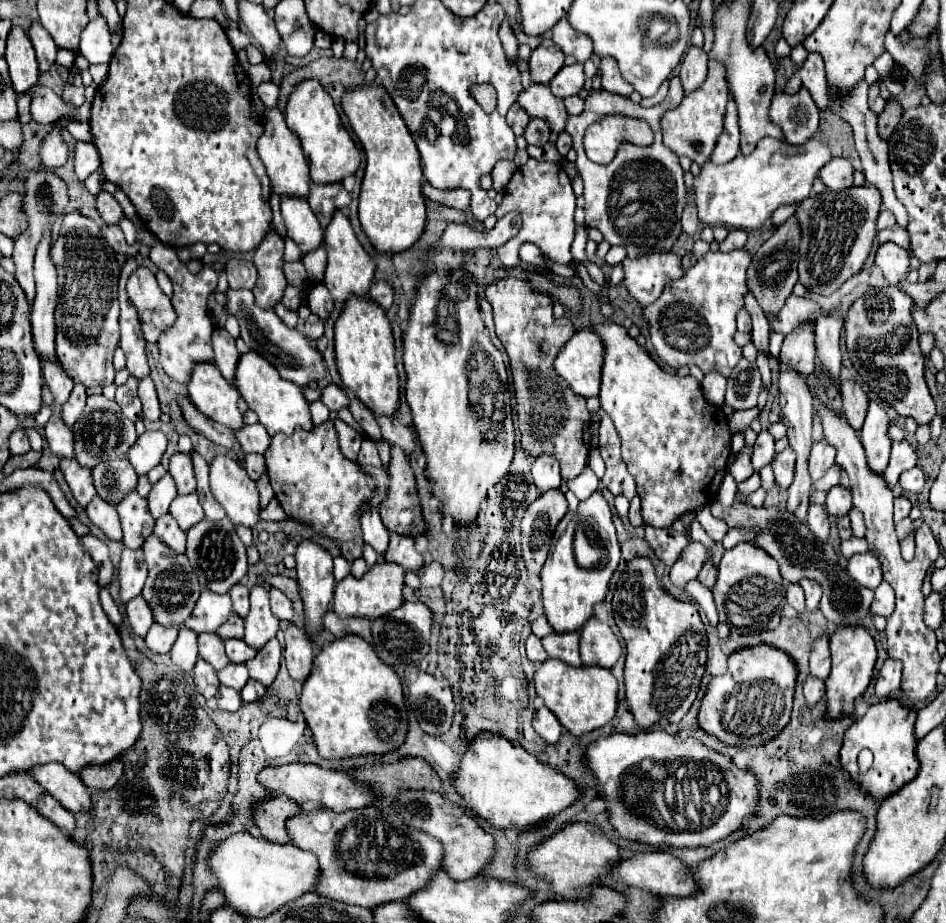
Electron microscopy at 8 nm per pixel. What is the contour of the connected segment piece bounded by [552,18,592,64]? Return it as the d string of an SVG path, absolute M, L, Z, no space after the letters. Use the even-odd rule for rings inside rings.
M562 18L554 28L552 28L552 40L554 44L566 54L574 56L576 62L584 64L592 56L592 42L584 34L578 34L566 18Z

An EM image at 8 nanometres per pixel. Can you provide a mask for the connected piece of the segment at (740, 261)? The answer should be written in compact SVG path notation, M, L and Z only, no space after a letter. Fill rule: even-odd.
M746 248L732 252L708 252L682 278L670 280L660 298L650 306L644 306L642 318L648 324L650 340L658 358L678 370L682 366L698 366L704 374L720 372L730 376L734 366L742 358L742 348L734 342L736 312L742 308L746 286L746 272L752 256Z

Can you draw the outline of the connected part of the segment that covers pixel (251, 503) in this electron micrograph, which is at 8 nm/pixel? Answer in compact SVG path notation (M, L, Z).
M216 456L210 462L210 488L216 502L234 524L254 526L258 522L258 490L246 470L228 456Z

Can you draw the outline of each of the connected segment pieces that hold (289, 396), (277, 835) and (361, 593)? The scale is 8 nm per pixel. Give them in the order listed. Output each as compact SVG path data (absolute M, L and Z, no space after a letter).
M246 352L240 356L238 366L236 366L236 376L234 376L234 386L240 392L240 396L246 400L248 408L258 414L260 424L268 430L270 436L282 432L282 434L292 434L296 426L310 430L312 420L308 412L308 402L302 396L302 390L294 386L294 382L286 382L280 378L278 370L266 362L258 352Z
M274 794L272 798L260 800L254 806L252 822L258 828L260 836L264 836L276 844L288 844L290 838L284 830L284 822L286 822L286 818L294 816L296 812L300 814L294 800L290 800L288 796L282 796L282 794Z
M378 562L362 578L354 578L348 574L344 580L340 580L334 588L332 598L332 610L340 618L348 616L362 616L362 618L378 618L382 614L388 614L390 610L398 608L402 604L402 588L404 588L404 568L394 562Z

